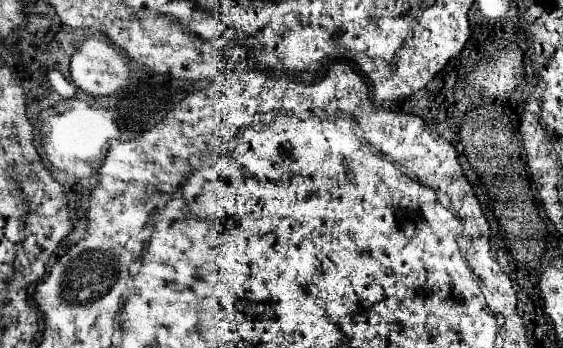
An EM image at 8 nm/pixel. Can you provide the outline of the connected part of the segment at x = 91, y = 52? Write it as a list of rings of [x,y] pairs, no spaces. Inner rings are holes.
[[[96,32],[96,34],[88,36],[72,54],[70,80],[90,96],[110,96],[118,90],[124,90],[130,84],[130,66],[128,66],[126,58],[102,34]]]

